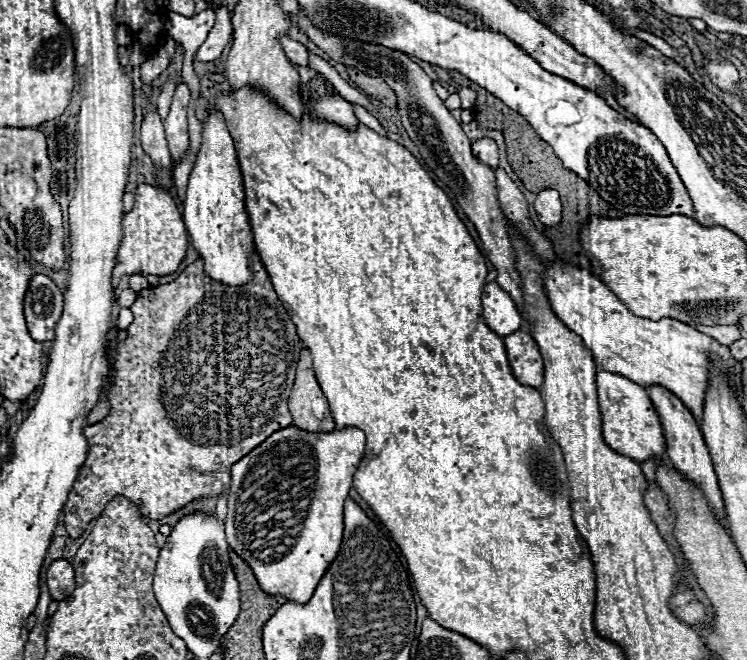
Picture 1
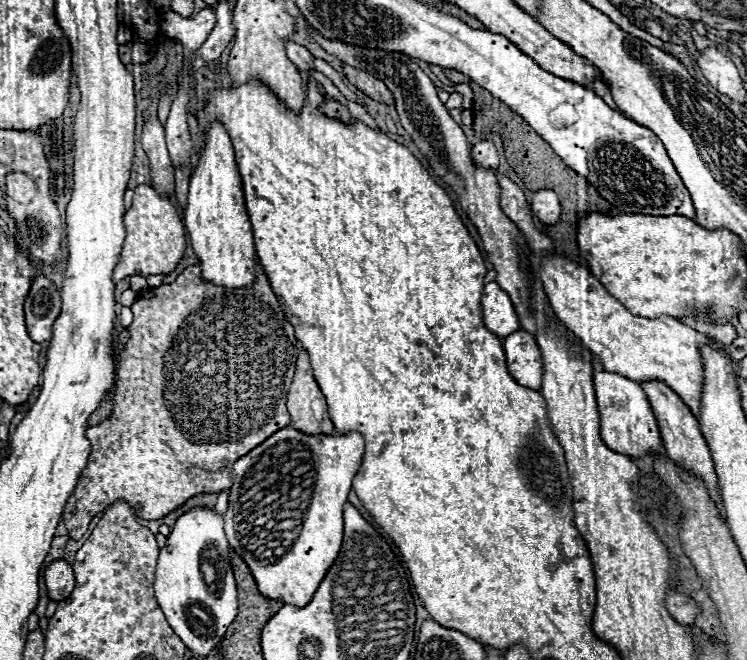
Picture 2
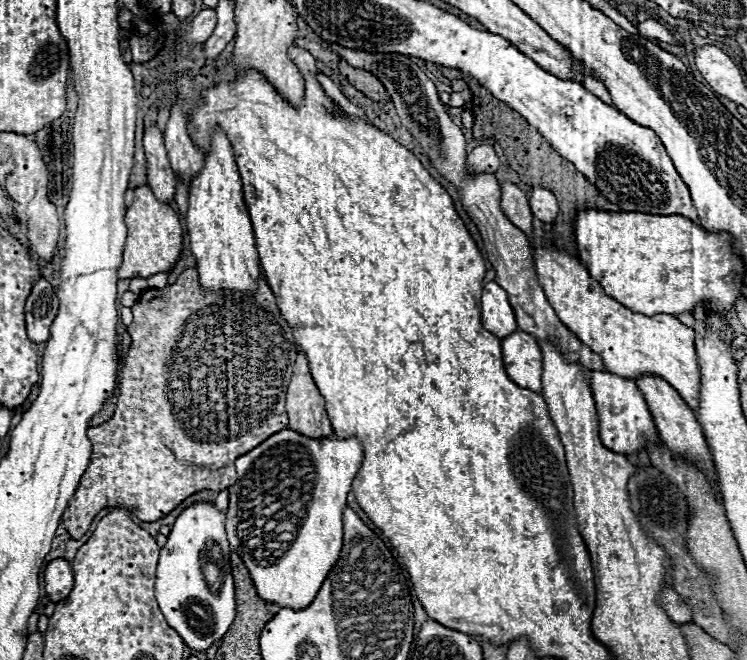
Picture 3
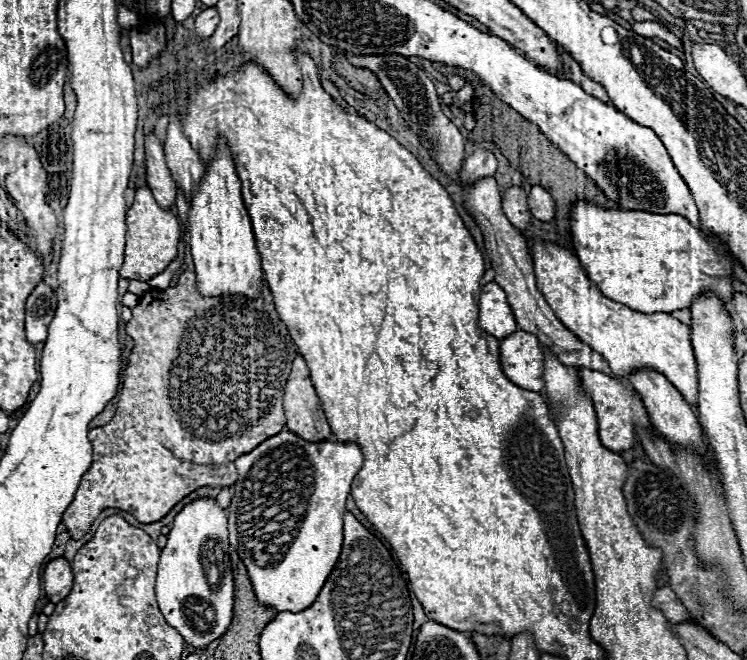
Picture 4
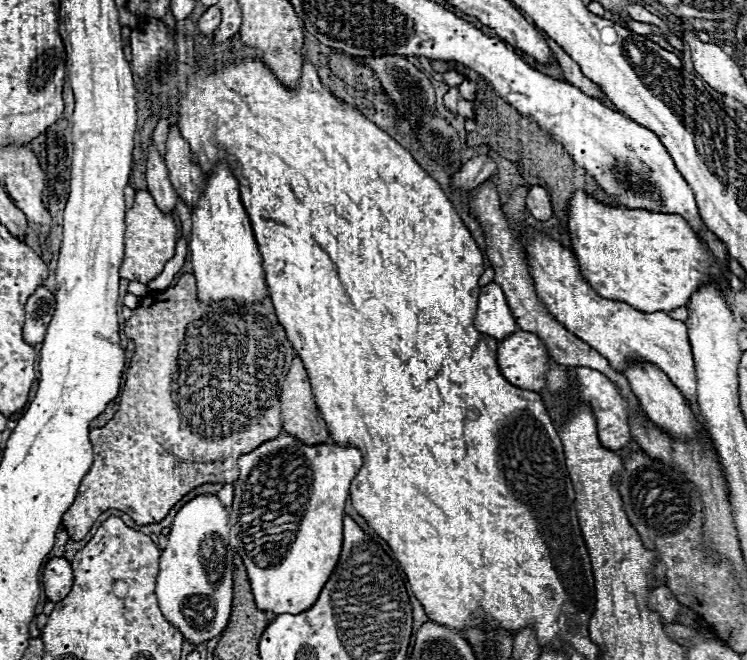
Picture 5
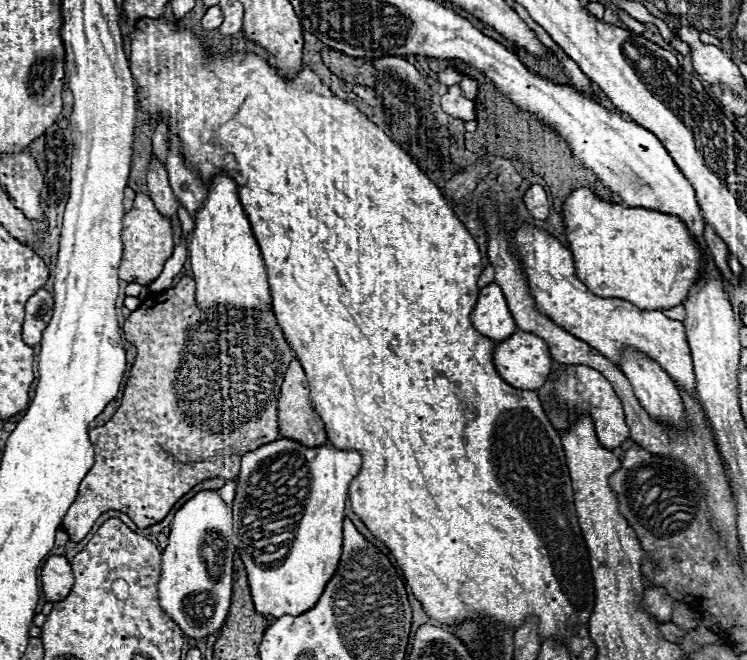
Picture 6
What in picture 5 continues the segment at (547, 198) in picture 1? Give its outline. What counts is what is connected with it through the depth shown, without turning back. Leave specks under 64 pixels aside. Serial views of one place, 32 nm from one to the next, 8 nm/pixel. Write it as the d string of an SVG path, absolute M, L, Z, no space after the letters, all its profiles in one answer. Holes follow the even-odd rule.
M532 186L526 196L526 208L536 220L548 220L552 216L552 206L546 190L542 186Z

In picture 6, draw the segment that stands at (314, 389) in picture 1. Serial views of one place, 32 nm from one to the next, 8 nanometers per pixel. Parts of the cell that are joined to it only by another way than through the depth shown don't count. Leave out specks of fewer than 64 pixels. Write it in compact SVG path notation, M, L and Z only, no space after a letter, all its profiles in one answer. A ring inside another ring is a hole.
M298 360L290 362L290 366L288 366L286 374L284 374L282 388L280 388L280 398L278 398L278 434L282 438L292 438L294 442L300 442L304 446L324 446L324 444L328 444L326 432L324 432L324 424L316 416L312 406L310 406L308 380L306 380L304 370L302 370Z

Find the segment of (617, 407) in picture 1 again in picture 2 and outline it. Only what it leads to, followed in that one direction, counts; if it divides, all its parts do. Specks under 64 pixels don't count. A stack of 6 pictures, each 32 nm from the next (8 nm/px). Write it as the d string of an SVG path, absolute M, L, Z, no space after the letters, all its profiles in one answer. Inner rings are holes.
M604 370L594 372L592 380L594 380L594 394L600 412L600 436L604 444L618 454L634 456L634 458L660 452L662 450L660 430L640 384L618 374L608 374Z

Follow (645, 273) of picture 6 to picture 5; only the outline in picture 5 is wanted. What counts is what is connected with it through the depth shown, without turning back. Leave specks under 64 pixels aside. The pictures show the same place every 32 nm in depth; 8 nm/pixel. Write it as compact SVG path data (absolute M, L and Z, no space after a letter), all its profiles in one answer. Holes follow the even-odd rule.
M576 190L566 216L580 274L604 298L628 302L642 312L670 312L686 306L692 292L710 280L716 280L722 292L728 288L710 248L678 214L606 206L584 190Z

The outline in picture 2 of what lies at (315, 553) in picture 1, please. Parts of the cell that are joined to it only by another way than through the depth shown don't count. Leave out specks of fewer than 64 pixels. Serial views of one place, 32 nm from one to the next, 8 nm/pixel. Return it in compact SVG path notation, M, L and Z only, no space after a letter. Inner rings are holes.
M284 428L284 430L278 430L276 434L272 434L268 440L264 440L254 450L250 450L244 458L238 458L234 462L236 480L230 488L230 506L224 516L226 536L228 536L230 546L242 556L242 560L252 570L256 586L258 586L260 594L264 594L264 598L280 600L282 604L292 604L292 606L306 606L314 598L320 582L324 580L324 574L330 570L332 562L338 558L338 552L342 546L342 508L344 508L344 502L346 502L348 492L352 488L352 478L362 464L362 456L364 456L364 440L358 432L350 432L348 436L308 436L308 434L298 432L294 428Z

